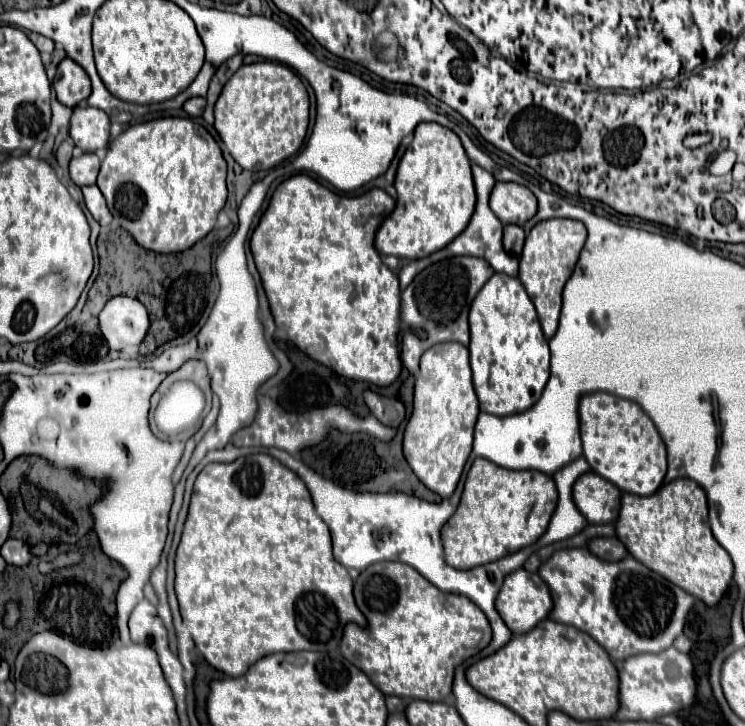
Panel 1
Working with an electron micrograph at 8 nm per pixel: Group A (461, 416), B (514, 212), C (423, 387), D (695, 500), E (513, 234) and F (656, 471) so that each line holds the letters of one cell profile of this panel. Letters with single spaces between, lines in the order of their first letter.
A C
B
D
E
F

